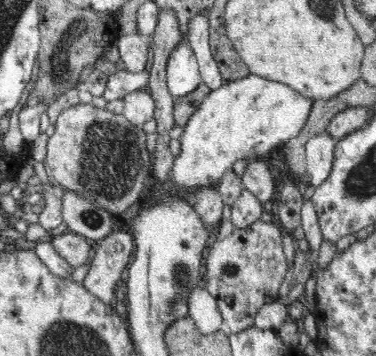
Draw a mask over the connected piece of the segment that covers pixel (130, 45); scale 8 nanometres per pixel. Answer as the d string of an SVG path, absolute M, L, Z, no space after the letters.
M138 35L116 36L115 43L118 45L120 66L133 73L139 73L147 67L148 39Z

